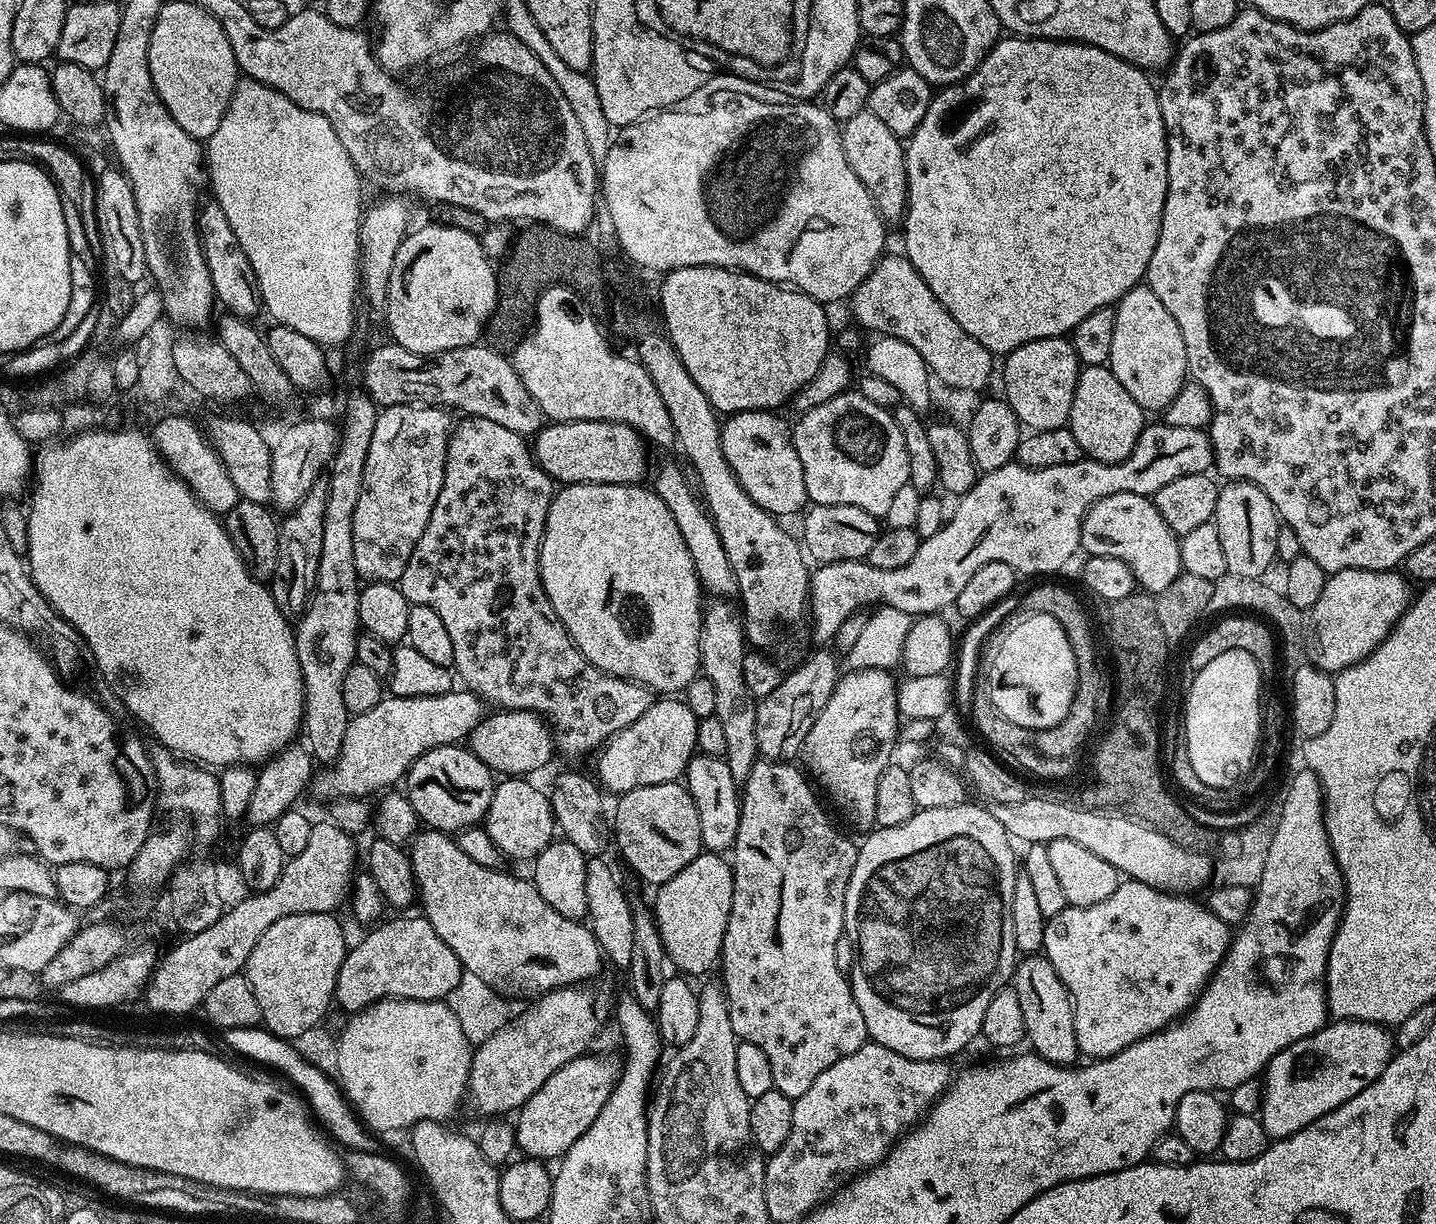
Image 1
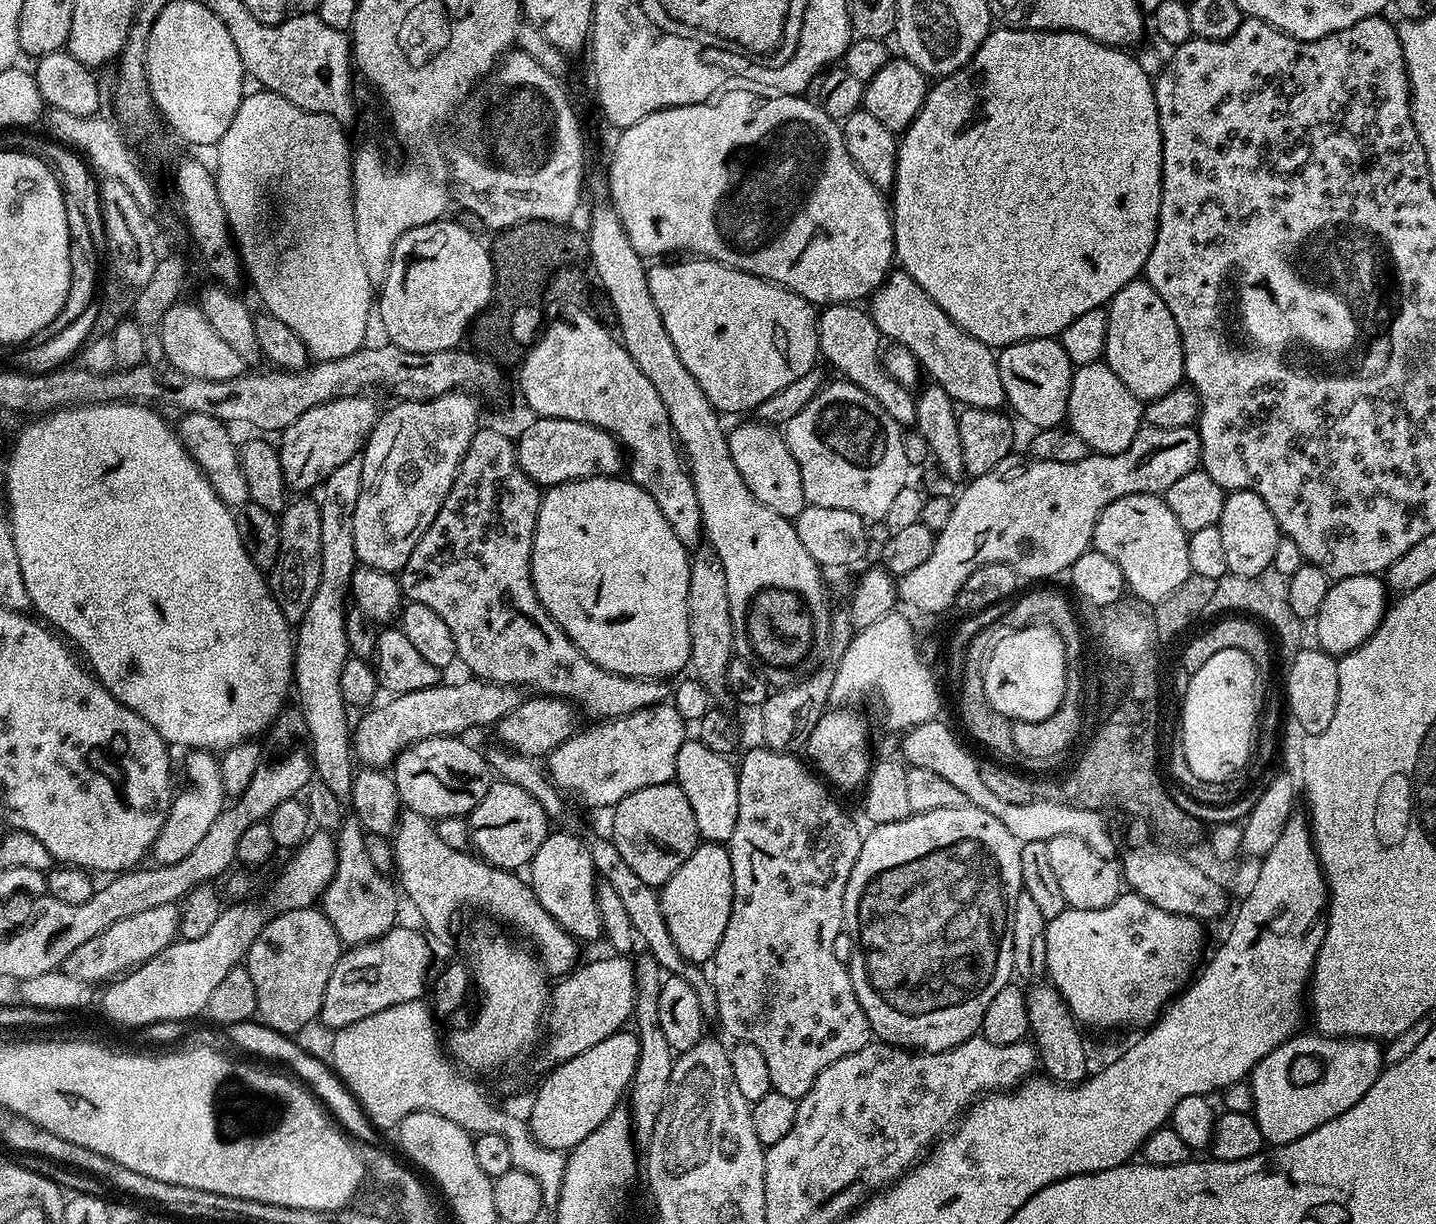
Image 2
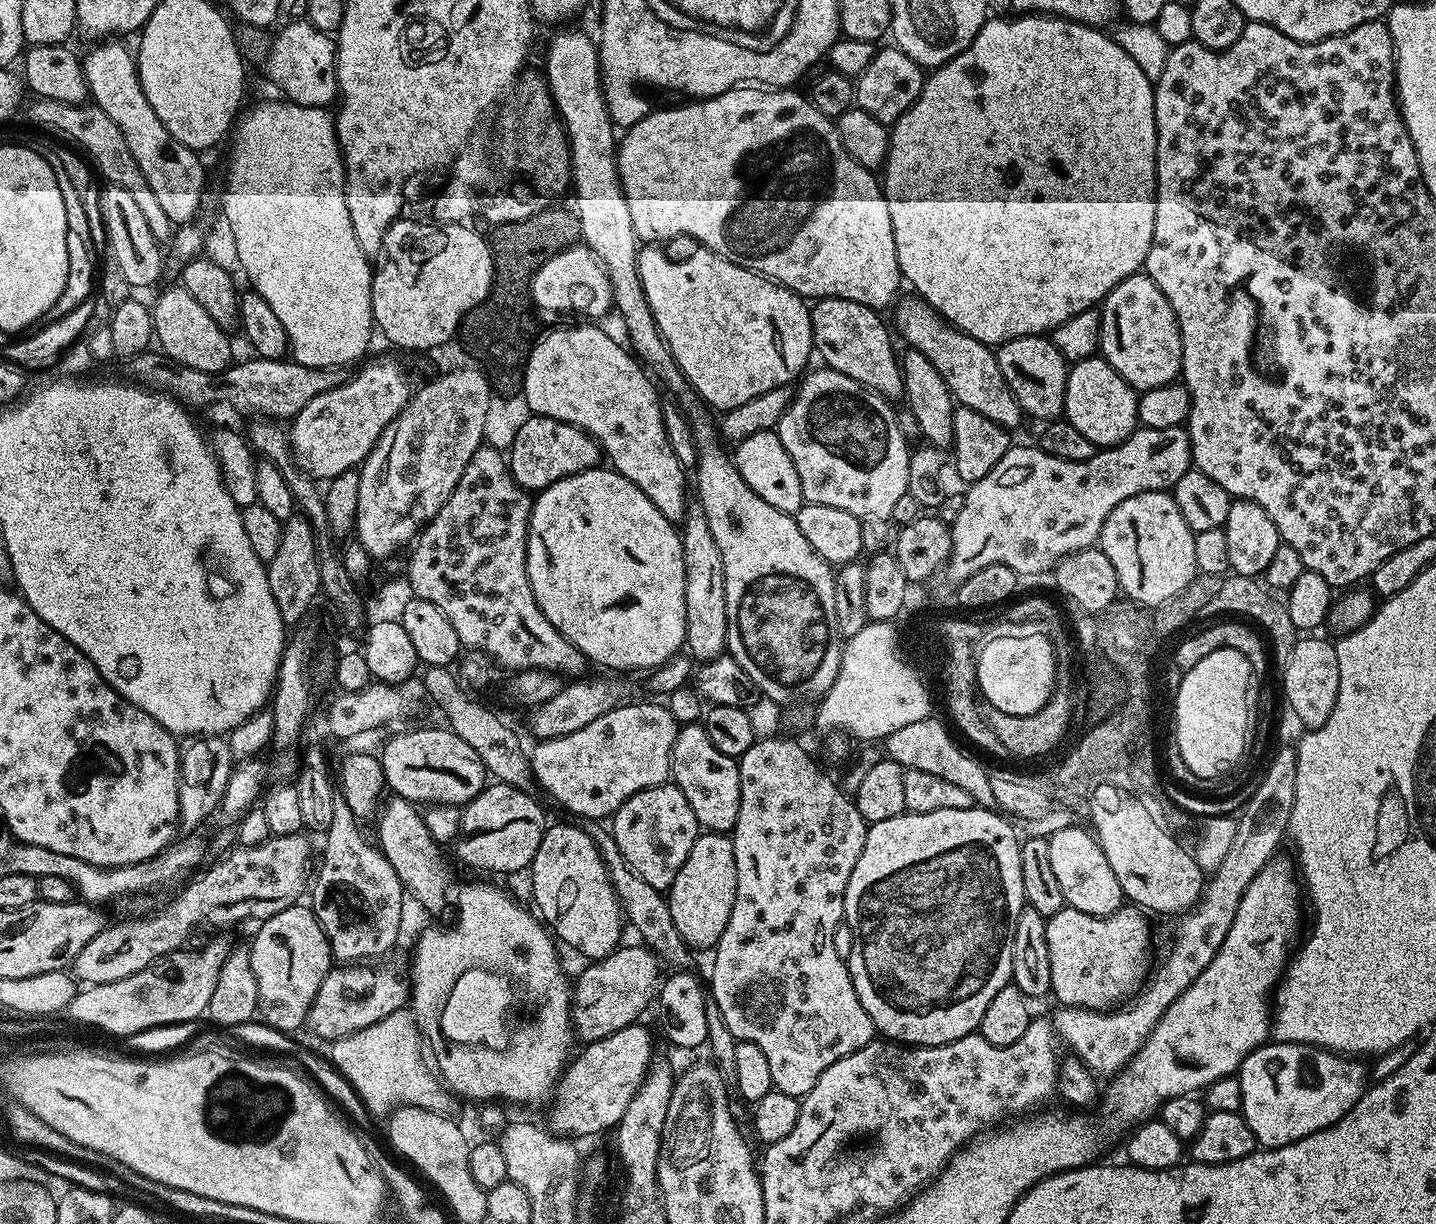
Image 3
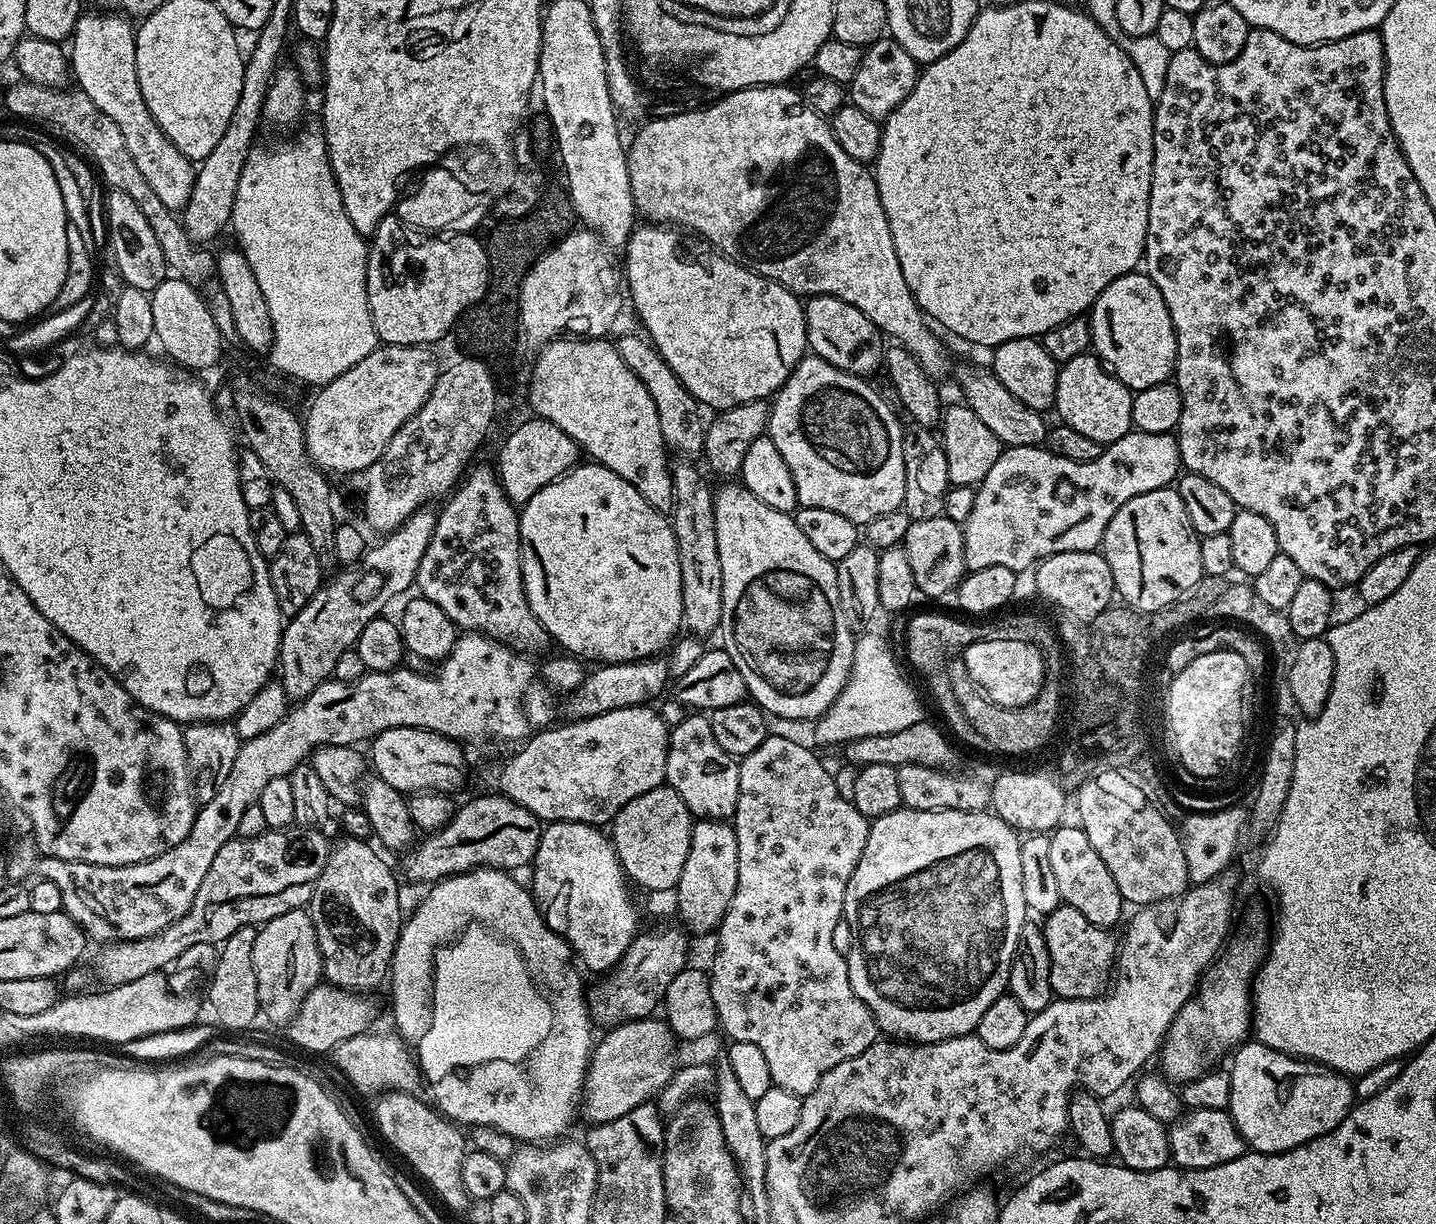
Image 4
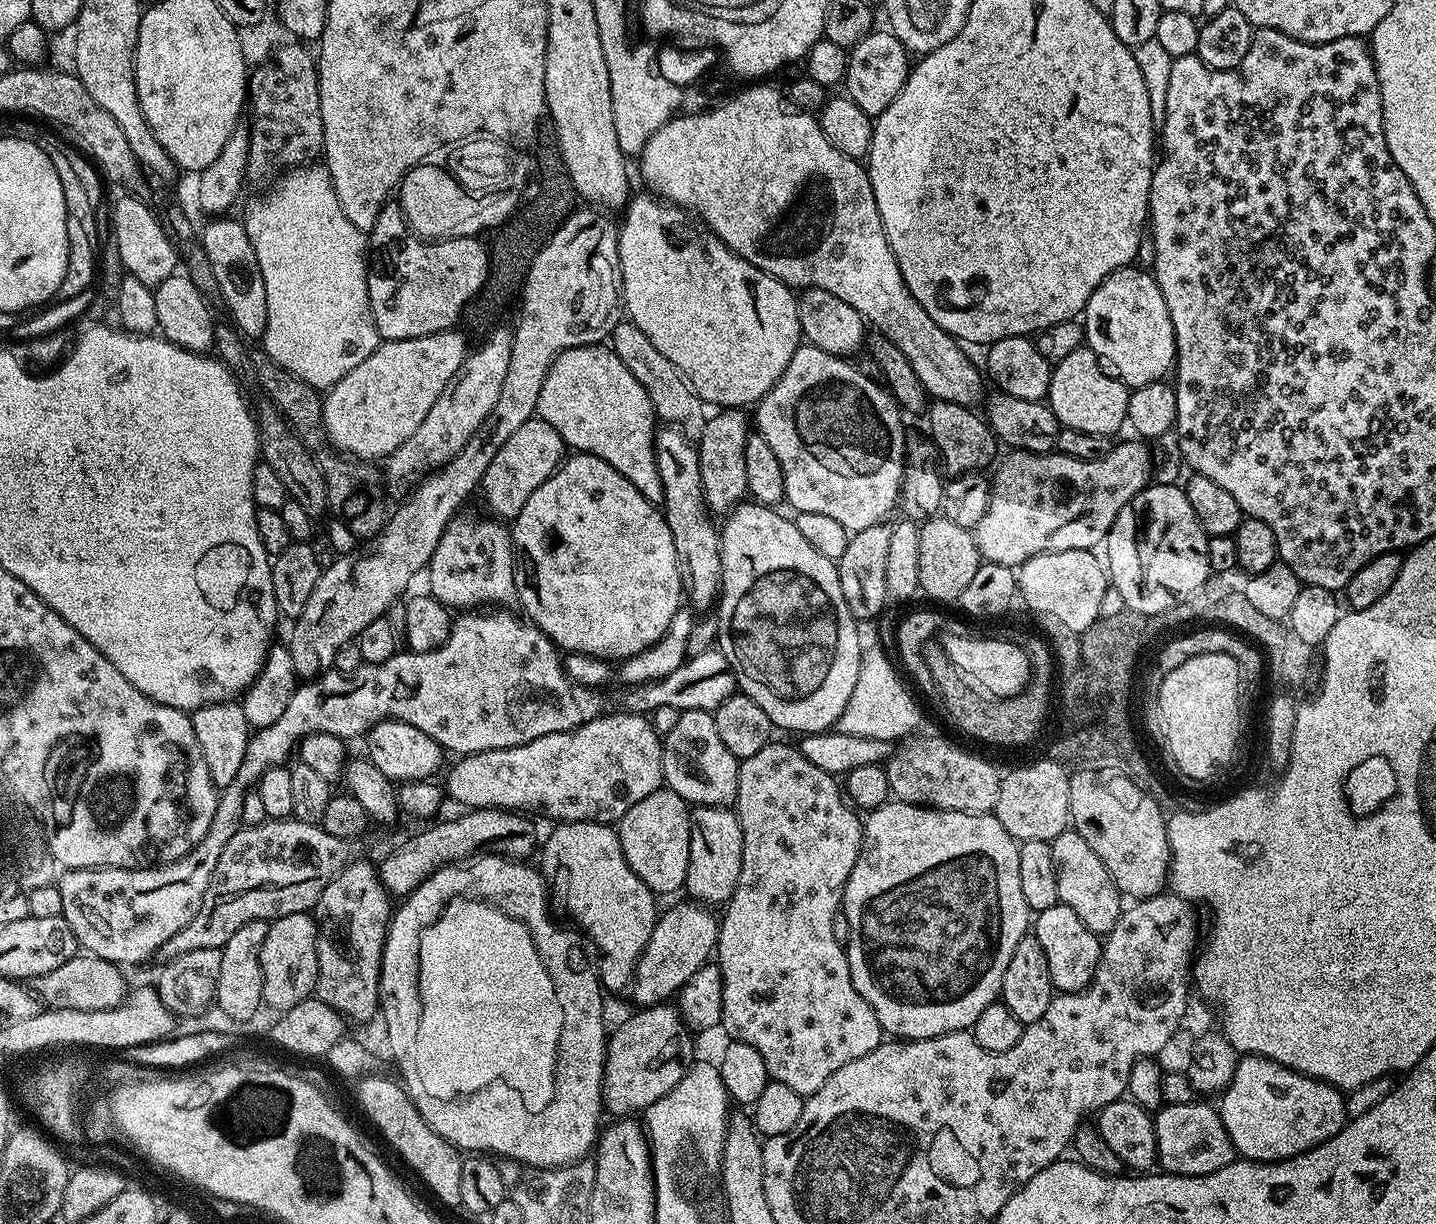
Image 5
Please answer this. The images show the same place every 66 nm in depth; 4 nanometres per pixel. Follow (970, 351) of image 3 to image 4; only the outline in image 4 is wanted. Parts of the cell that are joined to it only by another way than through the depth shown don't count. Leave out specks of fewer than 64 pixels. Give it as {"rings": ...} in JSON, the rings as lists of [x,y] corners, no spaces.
{"rings":[[[968,364],[960,372],[960,388],[964,391],[963,399],[969,408],[982,418],[982,422],[994,434],[998,434],[1001,445],[1017,448],[1018,446],[1040,446],[1045,443],[1049,425],[1044,424],[1045,417],[1030,406],[1018,402],[1002,382],[993,374],[991,367],[979,368],[976,364]]]}

